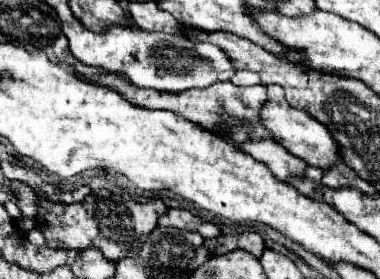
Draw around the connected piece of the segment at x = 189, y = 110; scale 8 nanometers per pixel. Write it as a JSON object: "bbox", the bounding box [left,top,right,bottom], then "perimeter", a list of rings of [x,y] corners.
{"bbox":[89,74,269,144],"perimeter":[[[115,74],[95,76],[89,82],[95,82],[95,84],[101,84],[101,86],[107,86],[107,88],[117,90],[125,100],[129,100],[131,104],[135,104],[139,108],[147,108],[147,110],[159,110],[159,108],[173,110],[175,114],[179,114],[179,116],[183,116],[183,118],[187,118],[191,122],[197,122],[197,124],[205,126],[207,130],[213,130],[213,126],[219,126],[221,130],[229,132],[229,136],[235,142],[239,142],[239,144],[245,142],[245,140],[269,138],[269,132],[255,118],[257,116],[257,110],[263,104],[263,96],[265,96],[263,86],[237,88],[231,82],[219,82],[219,84],[215,82],[209,88],[201,88],[201,90],[195,88],[195,90],[187,90],[187,92],[181,92],[181,94],[169,94],[169,92],[157,92],[157,90],[139,90],[137,86],[127,84],[125,80],[117,78]]]}

